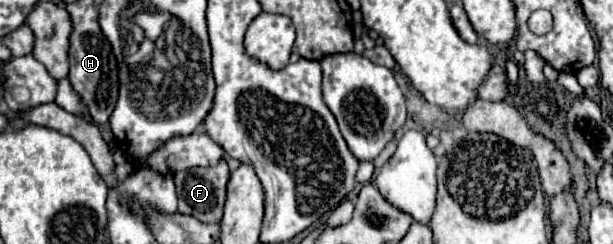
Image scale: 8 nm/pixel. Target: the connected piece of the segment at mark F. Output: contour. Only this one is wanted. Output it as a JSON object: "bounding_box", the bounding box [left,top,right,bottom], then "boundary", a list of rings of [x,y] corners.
{"bounding_box":[176,161,230,223],"boundary":[[[220,161],[214,167],[176,171],[178,211],[200,219],[202,223],[220,223],[228,179],[230,171],[226,161]]]}

